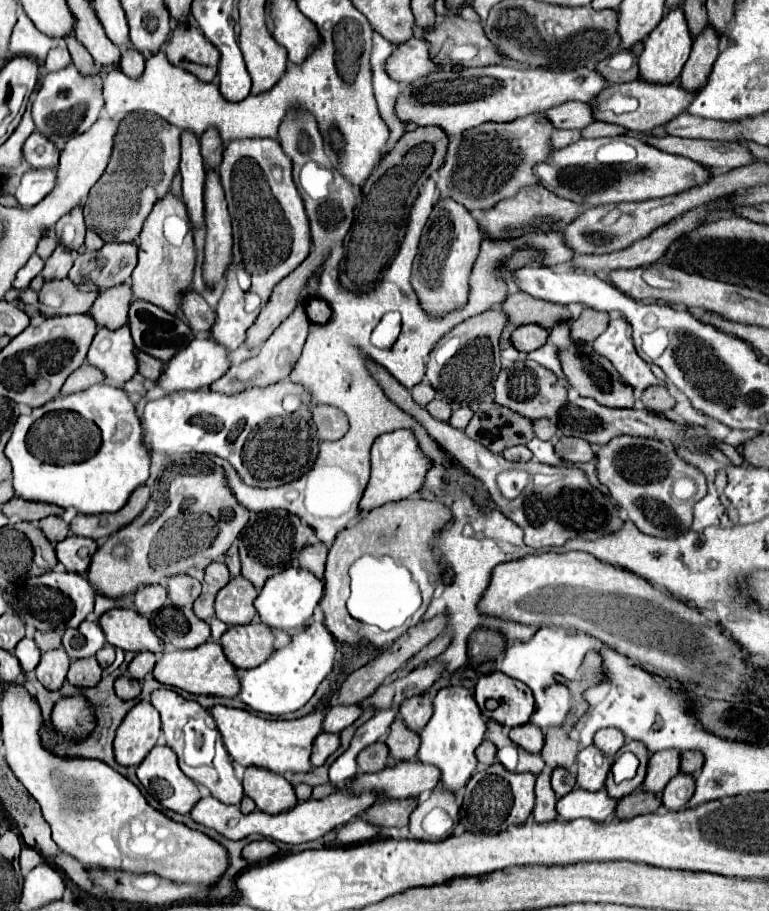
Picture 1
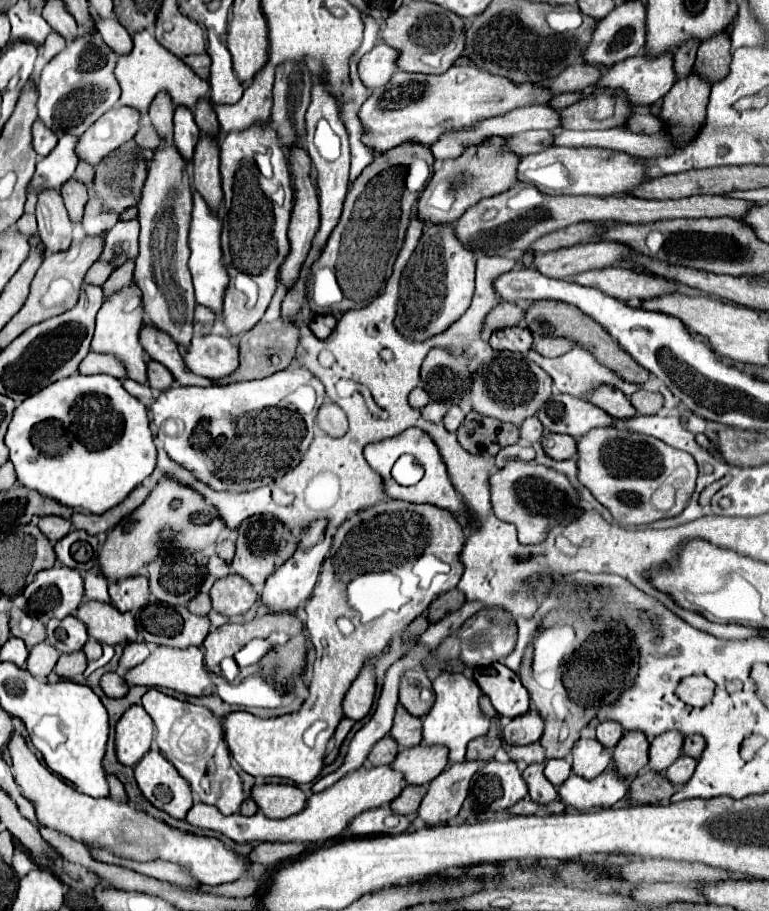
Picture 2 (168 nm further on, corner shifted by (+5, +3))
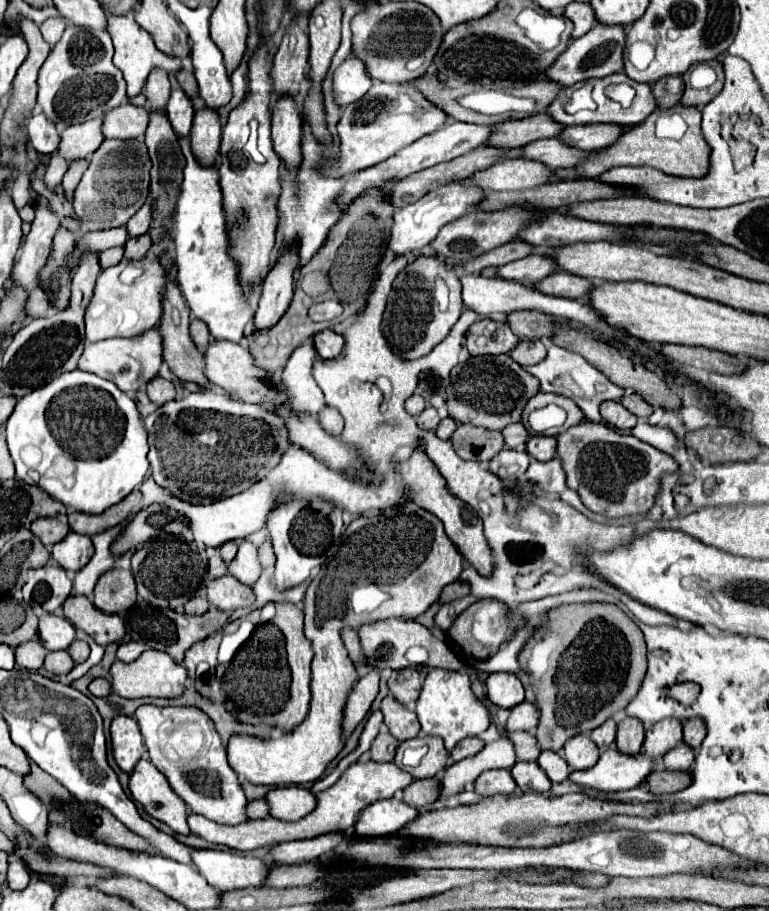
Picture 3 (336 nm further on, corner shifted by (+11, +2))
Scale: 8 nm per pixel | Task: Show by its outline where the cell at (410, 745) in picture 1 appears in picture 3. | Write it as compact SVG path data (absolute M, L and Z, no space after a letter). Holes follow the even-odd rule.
M391 694L383 698L381 712L385 716L385 724L387 724L389 732L395 738L399 738L401 742L409 740L409 738L415 738L419 734L417 714L411 712L411 710L407 710L405 706L401 706L401 702L397 702Z

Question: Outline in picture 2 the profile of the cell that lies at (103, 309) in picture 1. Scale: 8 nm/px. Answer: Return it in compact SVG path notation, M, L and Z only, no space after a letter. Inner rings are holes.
M127 261L121 267L117 267L101 287L103 293L109 297L111 293L115 293L115 289L125 289L127 285L131 285L131 281L133 281L133 261Z

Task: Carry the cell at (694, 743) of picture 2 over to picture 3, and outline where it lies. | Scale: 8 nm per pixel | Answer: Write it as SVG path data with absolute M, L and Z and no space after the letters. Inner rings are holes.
M689 718L683 724L683 740L695 750L701 746L705 734L707 734L707 730L705 730L705 722L701 722L701 718Z

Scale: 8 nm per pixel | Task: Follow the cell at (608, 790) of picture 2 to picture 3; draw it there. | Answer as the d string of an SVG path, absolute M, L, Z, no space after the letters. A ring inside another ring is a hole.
M611 746L599 756L599 762L593 768L571 772L569 780L579 786L617 792L641 786L653 772L653 768L655 760L647 754L623 754L615 746Z

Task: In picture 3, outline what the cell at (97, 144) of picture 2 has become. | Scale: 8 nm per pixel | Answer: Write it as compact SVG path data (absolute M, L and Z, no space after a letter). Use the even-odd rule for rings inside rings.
M121 104L113 108L109 114L103 118L103 134L105 138L139 138L145 134L149 124L149 112L141 106L133 104Z

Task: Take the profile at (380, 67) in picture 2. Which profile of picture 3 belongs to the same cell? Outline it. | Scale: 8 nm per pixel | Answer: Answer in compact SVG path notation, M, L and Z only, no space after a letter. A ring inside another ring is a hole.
M349 56L333 74L333 96L339 106L347 106L365 96L371 88L371 80L359 58Z

